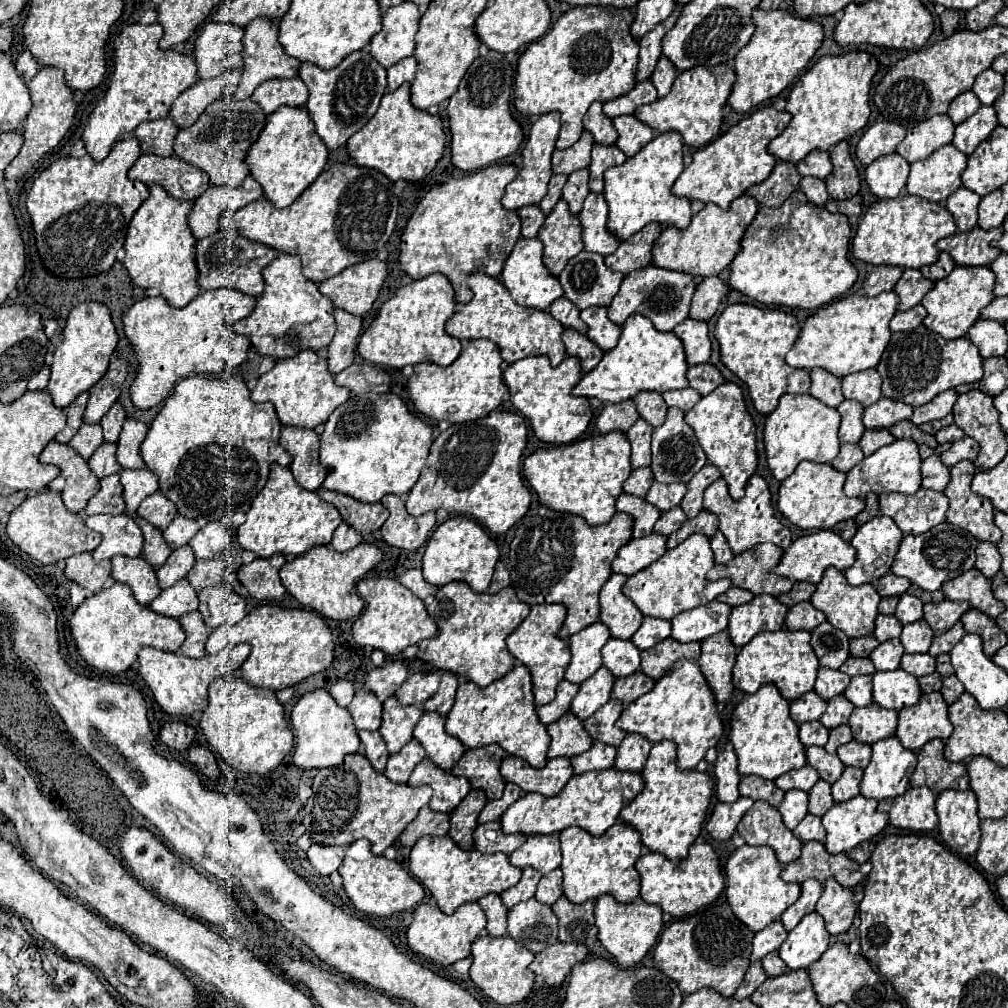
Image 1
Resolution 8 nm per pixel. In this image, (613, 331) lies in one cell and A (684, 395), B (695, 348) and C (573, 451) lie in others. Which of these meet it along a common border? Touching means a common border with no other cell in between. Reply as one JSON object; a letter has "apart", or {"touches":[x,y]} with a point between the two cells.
{"A":"apart","B":"apart","C":"apart"}

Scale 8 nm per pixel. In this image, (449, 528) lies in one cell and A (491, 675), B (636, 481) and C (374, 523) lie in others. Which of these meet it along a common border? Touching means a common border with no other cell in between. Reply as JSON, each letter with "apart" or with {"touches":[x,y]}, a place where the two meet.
{"A":{"touches":[466,583]},"B":"apart","C":"apart"}

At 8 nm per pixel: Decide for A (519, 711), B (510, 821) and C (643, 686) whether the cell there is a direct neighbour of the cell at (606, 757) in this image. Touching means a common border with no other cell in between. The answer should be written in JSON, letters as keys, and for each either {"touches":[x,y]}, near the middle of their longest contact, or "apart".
{"A":"apart","B":{"touches":[593,770]},"C":"apart"}

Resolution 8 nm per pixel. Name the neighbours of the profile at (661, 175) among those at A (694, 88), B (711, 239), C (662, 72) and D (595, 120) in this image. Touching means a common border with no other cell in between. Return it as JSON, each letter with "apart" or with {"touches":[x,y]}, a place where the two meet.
{"A":{"touches":[674,131]},"B":{"touches":[680,228]},"C":"apart","D":"apart"}

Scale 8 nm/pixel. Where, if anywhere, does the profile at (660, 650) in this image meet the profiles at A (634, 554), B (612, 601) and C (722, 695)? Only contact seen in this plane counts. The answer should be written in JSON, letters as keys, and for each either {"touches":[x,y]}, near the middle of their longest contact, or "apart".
{"A":"apart","B":"apart","C":{"touches":[700,651]}}

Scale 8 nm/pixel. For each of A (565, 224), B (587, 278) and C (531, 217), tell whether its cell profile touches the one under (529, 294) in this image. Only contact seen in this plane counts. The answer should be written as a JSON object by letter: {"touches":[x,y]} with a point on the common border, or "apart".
{"A":{"touches":[543,259]},"B":{"touches":[561,285]},"C":{"touches":[529,237]}}

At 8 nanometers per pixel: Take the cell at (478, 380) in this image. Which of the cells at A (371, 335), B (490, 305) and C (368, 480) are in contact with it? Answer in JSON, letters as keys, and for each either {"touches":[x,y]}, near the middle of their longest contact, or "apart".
{"A":{"touches":[440,364]},"B":{"touches":[493,342]},"C":{"touches":[421,416]}}

